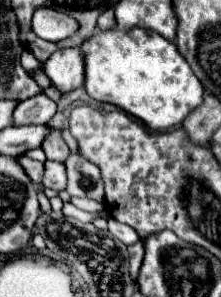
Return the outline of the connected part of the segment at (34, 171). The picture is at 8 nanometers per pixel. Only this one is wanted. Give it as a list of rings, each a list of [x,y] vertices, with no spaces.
[[[20,156],[18,162],[20,162],[20,166],[24,168],[24,172],[30,176],[30,180],[34,184],[42,182],[42,176],[44,176],[44,164],[42,162],[36,162],[36,160],[28,158],[28,156]]]

